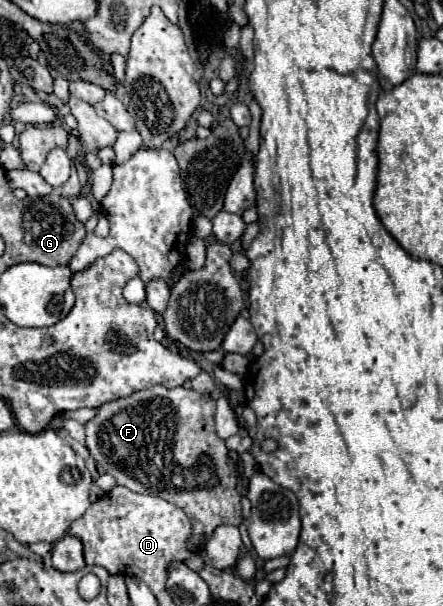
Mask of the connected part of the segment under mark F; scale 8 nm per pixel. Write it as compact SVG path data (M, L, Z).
M151 386L133 392L127 398L107 402L97 410L97 416L85 424L85 446L97 464L117 480L117 484L139 494L165 498L167 502L185 510L193 526L193 544L197 544L203 534L211 536L219 524L239 526L243 520L241 496L235 488L237 470L229 458L225 442L215 432L215 400L209 394L201 396L181 386Z

